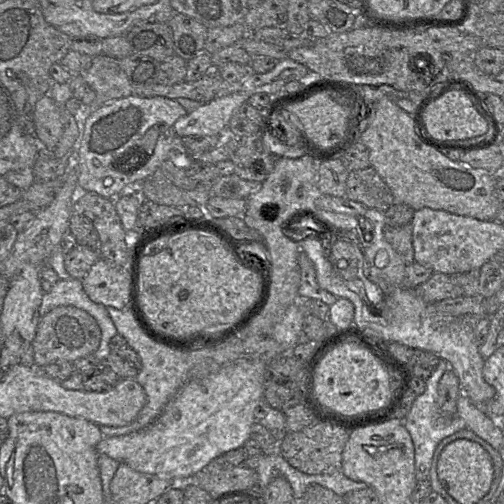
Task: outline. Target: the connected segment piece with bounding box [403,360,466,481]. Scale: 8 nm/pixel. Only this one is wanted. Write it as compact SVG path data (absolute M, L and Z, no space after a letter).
M439 361L434 372L426 379L425 391L416 396L409 413L403 419L414 445L415 476L417 481L428 480L432 457L438 444L444 438L466 428L465 422L457 415L454 417L444 416L440 412L438 405L438 383L444 372L449 368L450 366L446 361Z

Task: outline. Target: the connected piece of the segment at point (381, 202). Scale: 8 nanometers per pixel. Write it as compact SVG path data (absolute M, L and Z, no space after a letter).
M371 166L349 171L345 196L367 208L377 209L381 212L385 212L394 204L394 198L389 188Z

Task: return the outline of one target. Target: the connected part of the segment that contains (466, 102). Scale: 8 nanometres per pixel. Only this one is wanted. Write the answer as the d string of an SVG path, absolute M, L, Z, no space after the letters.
M457 90L431 102L424 111L423 121L432 137L451 141L476 138L489 127L472 101Z

